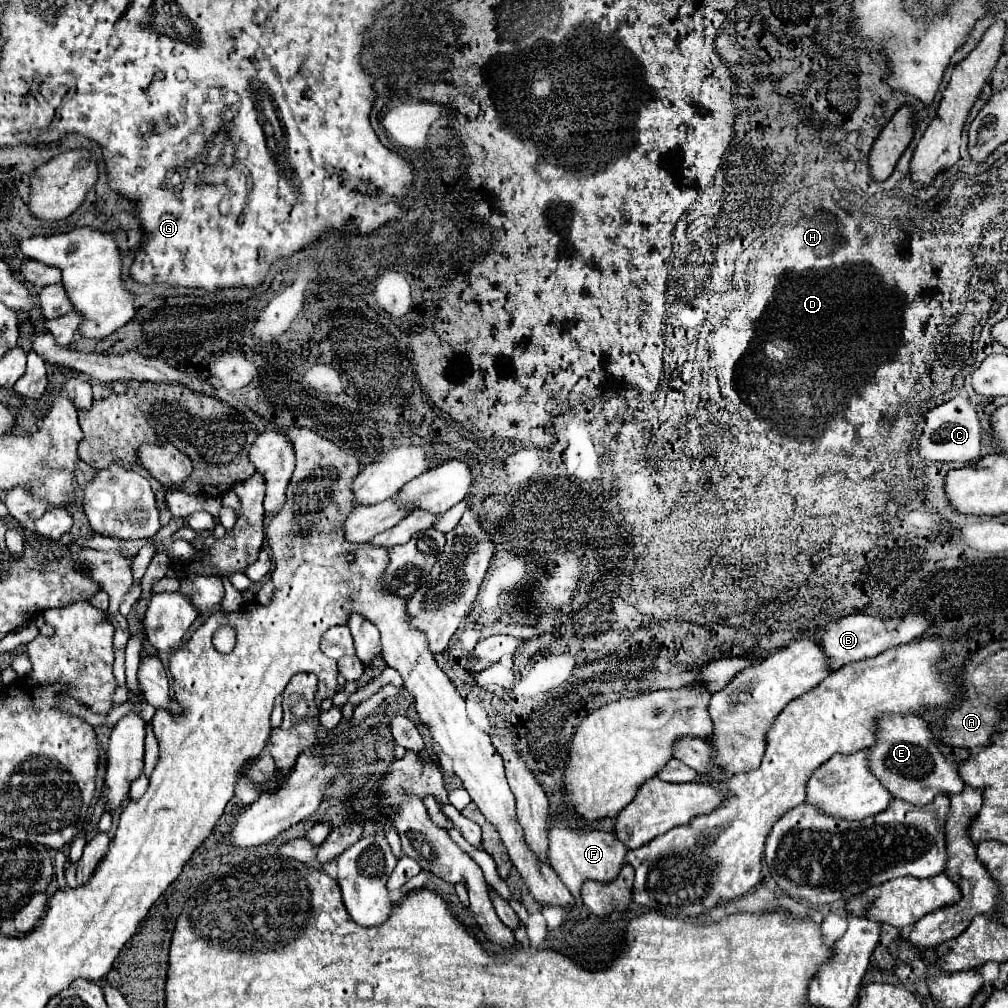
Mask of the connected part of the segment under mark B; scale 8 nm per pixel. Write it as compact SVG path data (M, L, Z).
M851 614L841 620L819 626L815 634L829 660L827 662L829 670L839 670L841 666L847 666L849 662L875 658L877 654L881 654L893 646L911 642L911 640L919 638L927 630L927 626L931 626L929 616L919 616L919 614L907 614L905 618L891 618L891 620L881 620L881 618L867 616L867 614Z

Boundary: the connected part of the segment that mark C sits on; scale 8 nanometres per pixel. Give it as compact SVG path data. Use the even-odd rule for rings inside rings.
M957 396L941 406L935 406L925 416L925 428L917 438L917 454L923 460L939 460L939 462L971 462L979 456L981 448L981 424L975 408L967 396Z

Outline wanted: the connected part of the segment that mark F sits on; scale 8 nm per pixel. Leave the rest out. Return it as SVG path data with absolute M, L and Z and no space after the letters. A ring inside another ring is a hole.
M551 822L549 828L549 860L551 868L557 872L557 876L563 880L563 884L569 888L569 892L575 896L577 906L581 910L581 886L587 880L593 882L613 882L613 878L619 874L621 866L625 864L627 846L619 842L613 834L603 830L577 830L569 828L565 822Z

